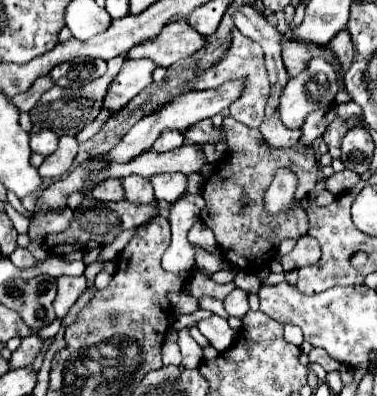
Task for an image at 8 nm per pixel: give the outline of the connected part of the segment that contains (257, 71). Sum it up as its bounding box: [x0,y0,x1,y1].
[192,28,270,128]

